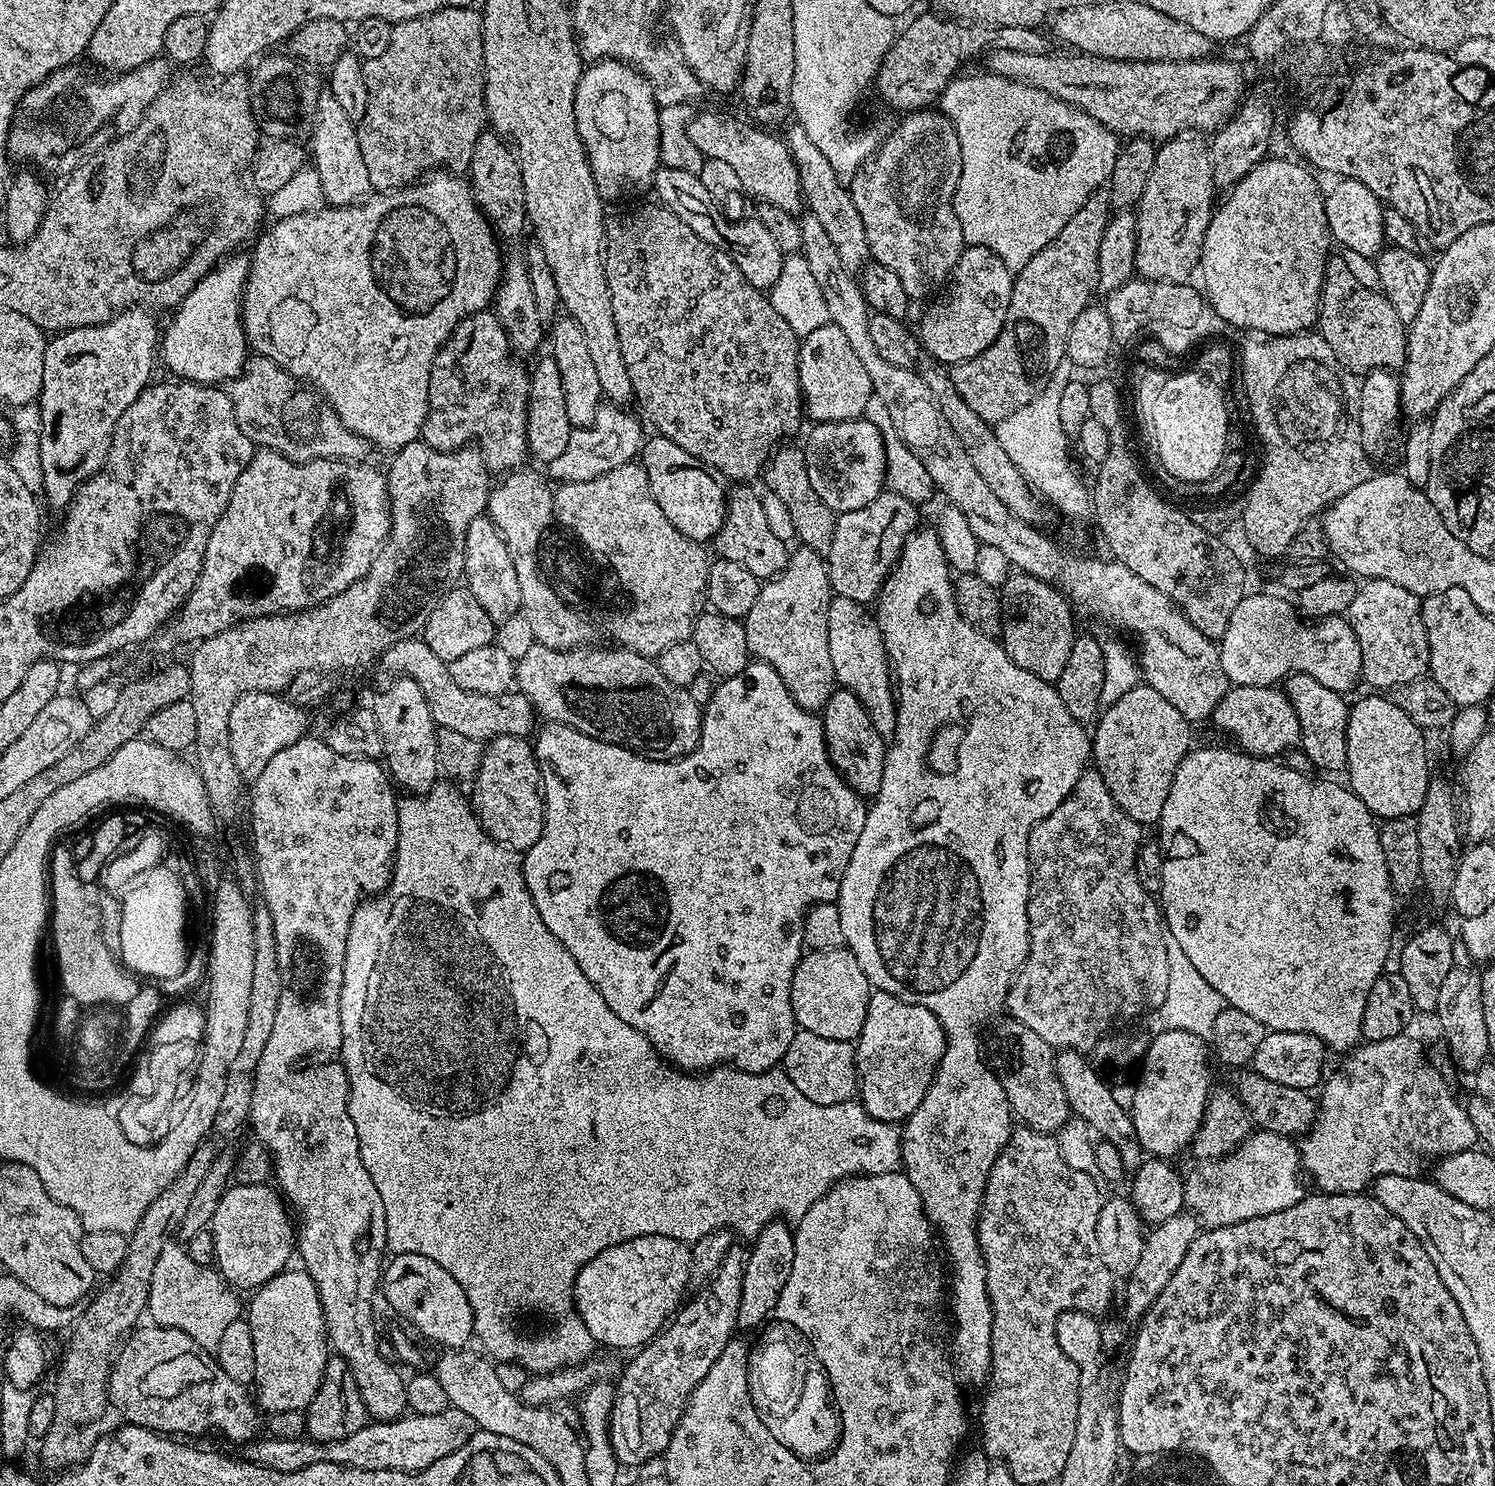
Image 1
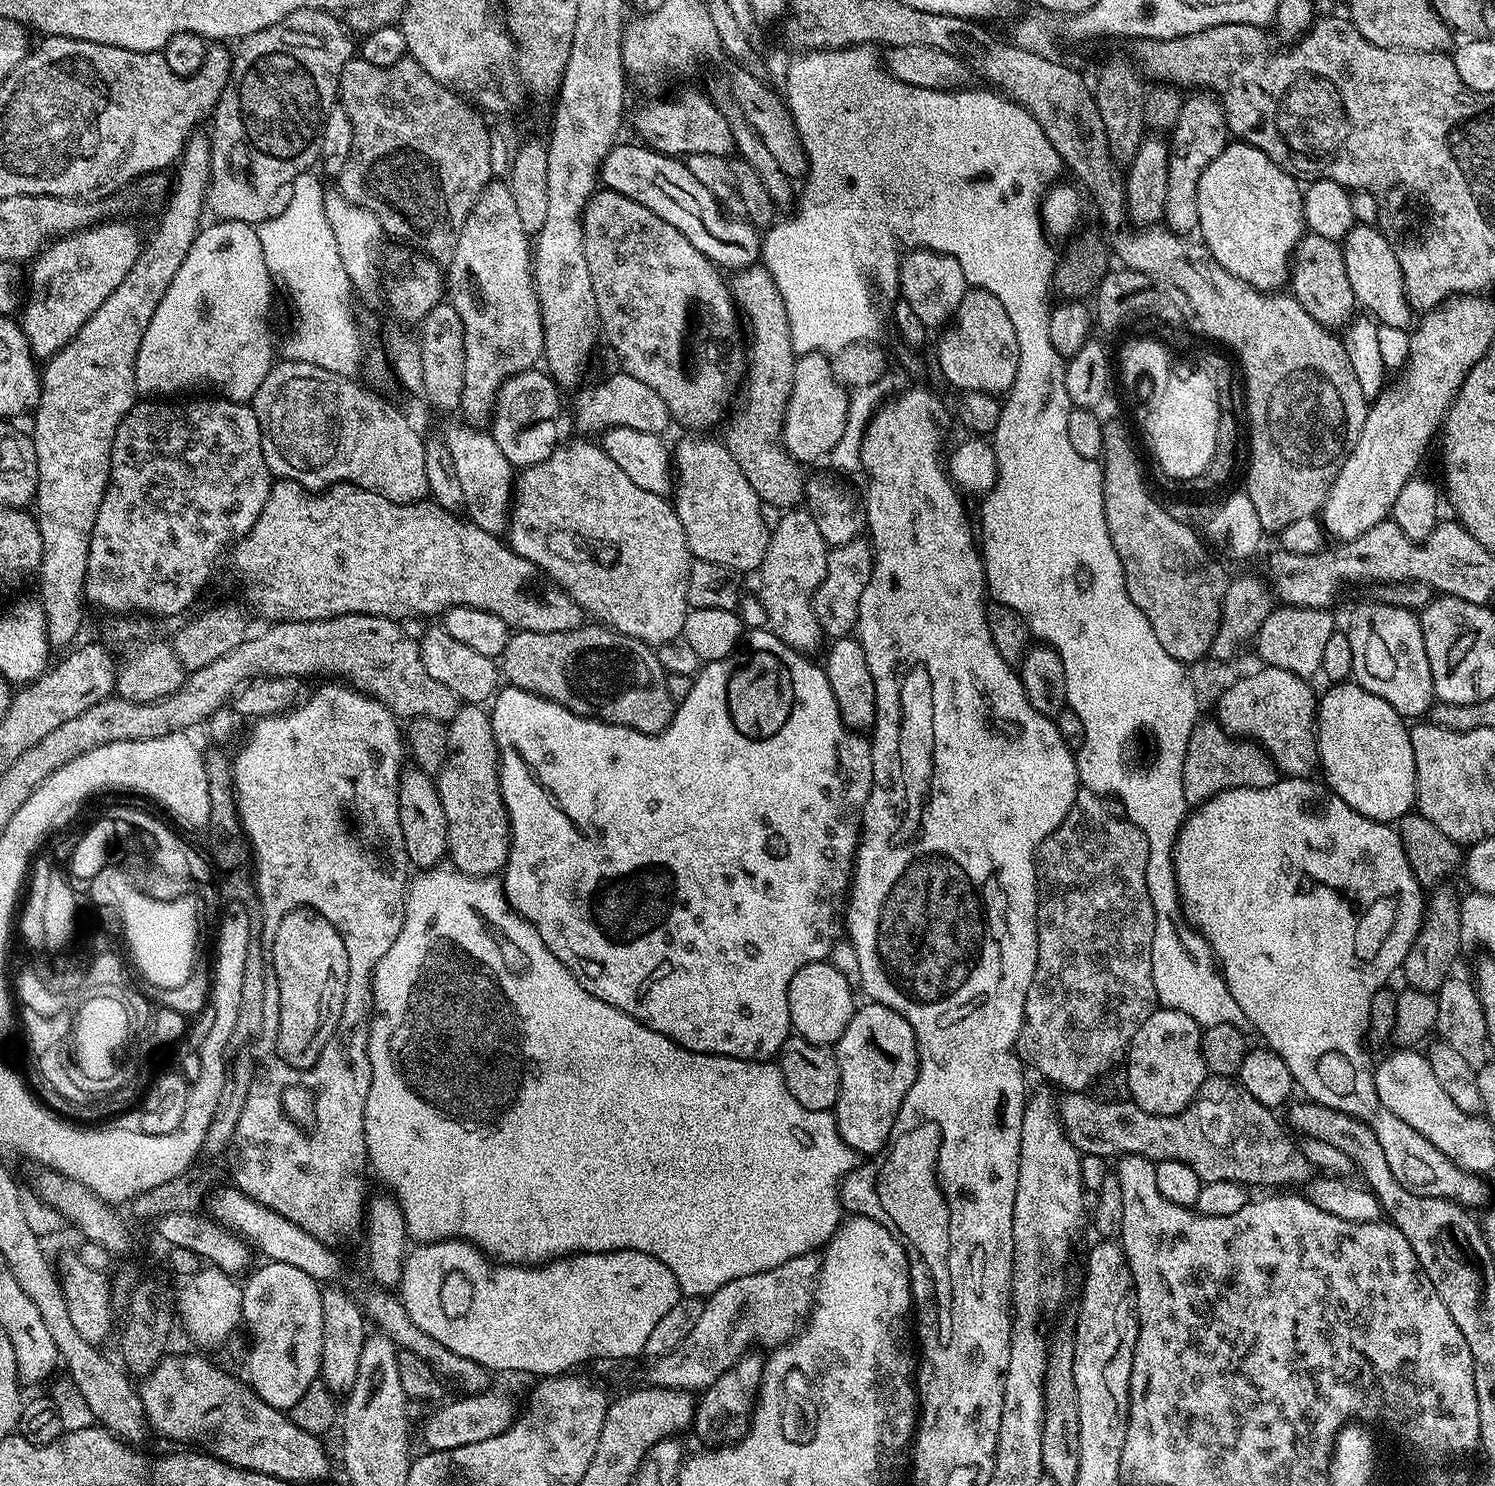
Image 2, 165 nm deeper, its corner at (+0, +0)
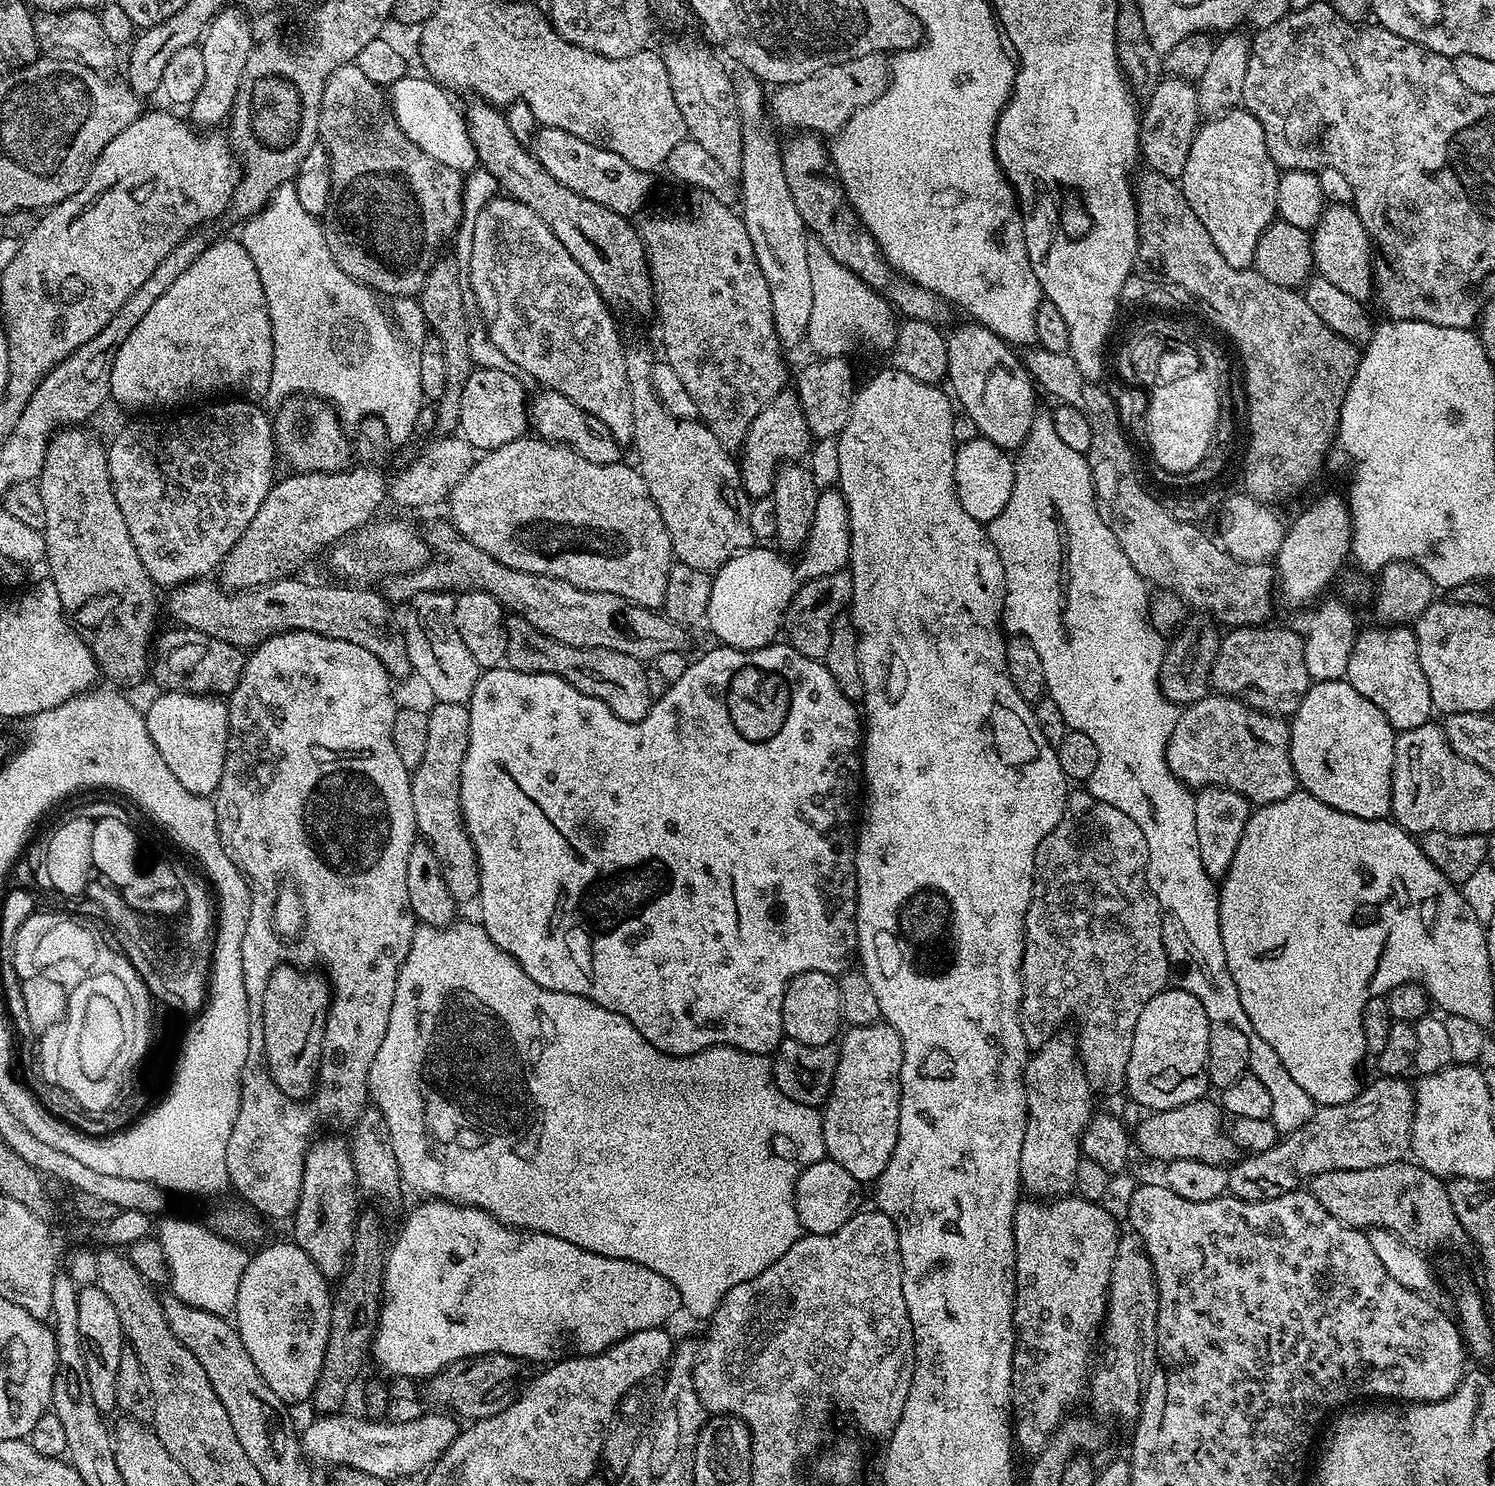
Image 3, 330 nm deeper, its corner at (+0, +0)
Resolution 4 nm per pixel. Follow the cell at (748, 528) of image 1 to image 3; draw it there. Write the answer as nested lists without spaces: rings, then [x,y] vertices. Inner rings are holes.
[[[629,343],[624,350],[624,361],[630,390],[630,406],[634,413],[631,447],[636,448],[635,463],[640,476],[646,482],[646,490],[658,506],[662,522],[666,522],[666,530],[672,543],[672,555],[679,563],[694,566],[694,570],[715,573],[727,560],[754,544],[748,517],[750,500],[740,486],[737,461],[699,419],[680,420],[665,410],[660,403],[660,397],[656,395],[656,387],[652,381],[654,357],[646,345]]]

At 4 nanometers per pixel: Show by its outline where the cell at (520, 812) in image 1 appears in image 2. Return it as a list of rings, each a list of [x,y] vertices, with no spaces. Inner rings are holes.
[[[465,703],[454,714],[448,726],[448,753],[442,770],[435,777],[443,813],[446,814],[448,835],[447,859],[467,876],[496,876],[508,861],[512,841],[512,827],[508,824],[508,811],[500,793],[500,755],[492,733],[492,717],[481,705]]]

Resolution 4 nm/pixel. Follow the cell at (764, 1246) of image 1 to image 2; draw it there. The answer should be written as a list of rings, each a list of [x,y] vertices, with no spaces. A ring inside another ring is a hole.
[[[756,1354],[741,1356],[734,1366],[730,1366],[730,1370],[726,1370],[726,1374],[722,1374],[722,1378],[718,1378],[709,1388],[705,1388],[699,1393],[694,1417],[694,1432],[697,1432],[708,1443],[705,1445],[727,1446],[735,1444],[737,1440],[748,1433],[748,1423],[752,1420],[752,1409],[756,1406],[756,1397],[760,1393],[760,1379],[764,1373],[764,1360],[752,1355]]]

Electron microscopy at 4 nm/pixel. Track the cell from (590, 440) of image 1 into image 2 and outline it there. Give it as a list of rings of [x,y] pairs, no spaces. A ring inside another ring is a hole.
[[[616,370],[613,376],[605,378],[604,382],[597,386],[588,397],[580,404],[576,412],[576,424],[581,428],[581,433],[603,433],[605,428],[614,426],[630,426],[634,430],[646,430],[657,434],[667,433],[670,417],[666,402],[646,386],[646,382],[638,382],[638,378],[631,376],[629,372]]]

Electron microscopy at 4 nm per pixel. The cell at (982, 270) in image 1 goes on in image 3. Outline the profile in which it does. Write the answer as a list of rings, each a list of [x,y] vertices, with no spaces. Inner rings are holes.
[[[967,323],[948,336],[946,380],[952,383],[951,395],[959,407],[964,407],[963,415],[976,423],[976,431],[983,439],[1005,450],[1019,450],[1038,415],[1038,389],[1023,359],[1012,353],[1015,351],[1001,336],[978,323]]]

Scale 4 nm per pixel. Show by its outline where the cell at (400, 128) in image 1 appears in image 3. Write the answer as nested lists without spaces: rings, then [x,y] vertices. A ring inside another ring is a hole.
[[[355,62],[338,66],[326,82],[319,143],[328,151],[332,166],[332,193],[322,223],[334,262],[381,297],[419,297],[432,264],[441,255],[440,247],[455,237],[461,225],[465,177],[442,166],[402,132],[385,89],[370,82]]]

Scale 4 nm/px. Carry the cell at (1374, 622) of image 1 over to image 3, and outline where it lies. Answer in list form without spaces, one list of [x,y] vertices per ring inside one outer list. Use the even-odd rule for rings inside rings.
[[[1375,626],[1357,631],[1356,641],[1348,659],[1348,684],[1370,698],[1393,728],[1405,732],[1429,723],[1434,709],[1430,698],[1430,685],[1422,674],[1422,662],[1418,662],[1418,642],[1415,631],[1408,626]]]

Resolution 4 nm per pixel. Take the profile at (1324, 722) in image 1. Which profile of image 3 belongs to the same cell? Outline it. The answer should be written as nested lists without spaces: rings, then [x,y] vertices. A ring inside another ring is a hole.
[[[1207,694],[1181,711],[1178,722],[1174,722],[1174,734],[1168,739],[1166,762],[1171,772],[1189,789],[1216,785],[1244,796],[1256,806],[1282,802],[1298,791],[1294,766],[1290,762],[1289,721],[1231,696]]]

